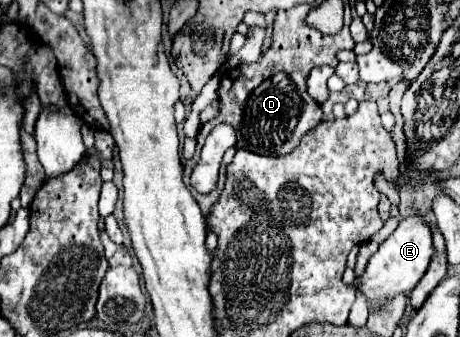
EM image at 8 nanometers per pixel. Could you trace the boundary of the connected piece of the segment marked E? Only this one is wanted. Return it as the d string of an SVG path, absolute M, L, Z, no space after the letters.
M418 215L404 219L398 225L398 229L380 245L380 249L368 259L364 273L356 281L356 287L366 297L368 309L370 311L384 309L396 295L400 293L408 295L416 287L416 283L422 279L422 275L426 273L432 255L434 255L434 245L432 245L430 225L422 223Z

